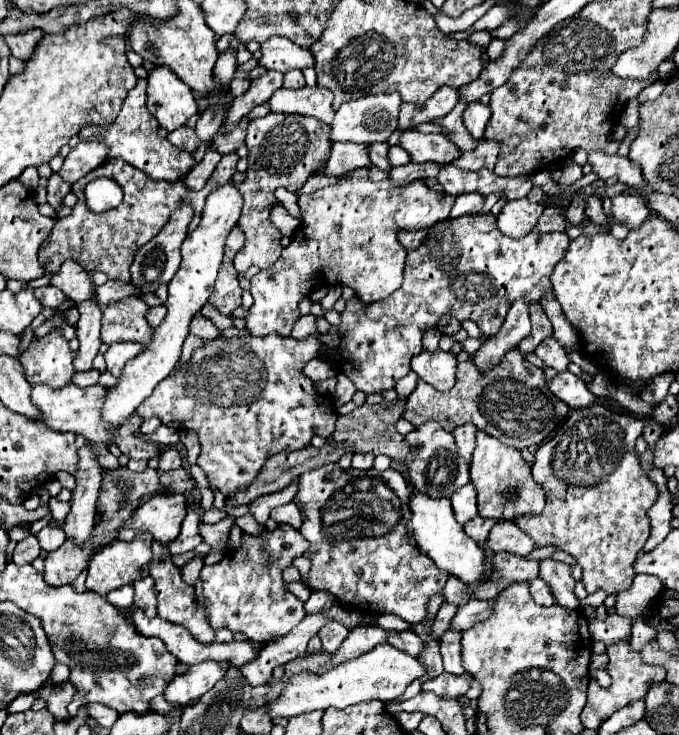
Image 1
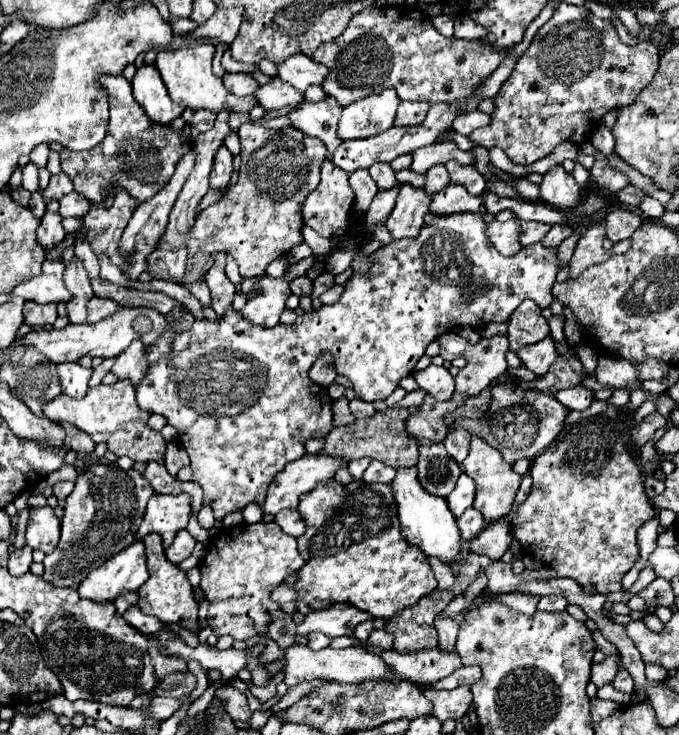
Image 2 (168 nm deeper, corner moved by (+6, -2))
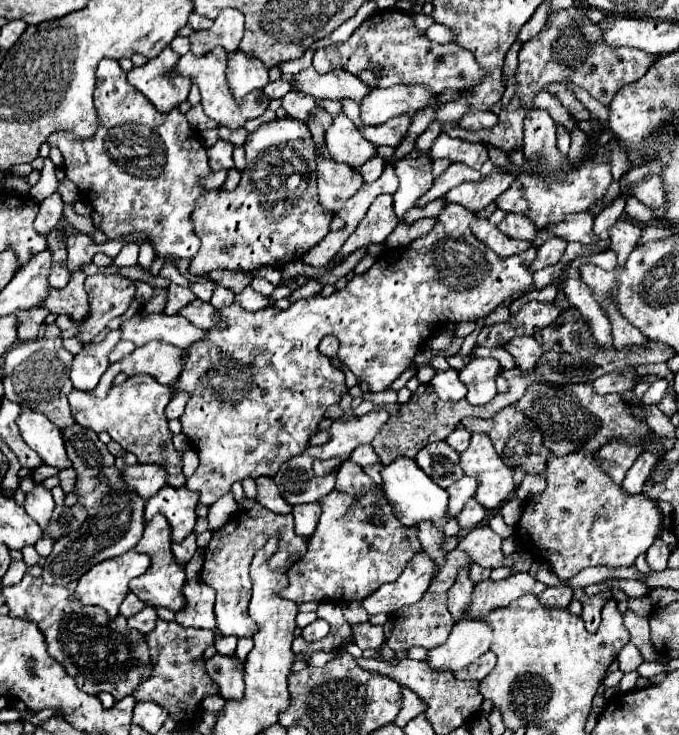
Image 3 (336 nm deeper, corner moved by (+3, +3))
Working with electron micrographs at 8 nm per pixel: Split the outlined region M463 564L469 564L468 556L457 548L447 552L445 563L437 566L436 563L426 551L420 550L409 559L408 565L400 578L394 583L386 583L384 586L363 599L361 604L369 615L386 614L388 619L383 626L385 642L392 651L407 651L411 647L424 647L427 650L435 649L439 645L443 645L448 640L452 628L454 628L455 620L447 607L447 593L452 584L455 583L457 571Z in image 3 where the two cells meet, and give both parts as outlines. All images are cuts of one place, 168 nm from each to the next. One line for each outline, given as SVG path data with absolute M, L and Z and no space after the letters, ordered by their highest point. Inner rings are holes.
M456 548L447 552L445 563L437 568L437 573L435 573L424 597L413 605L402 607L400 610L392 612L391 615L387 615L388 619L383 626L383 633L386 645L392 651L407 651L411 647L424 647L431 650L443 645L445 640L448 640L455 620L447 607L447 593L455 583L457 571L463 564L469 564L468 556L463 551Z
M420 550L409 559L400 578L384 586L363 599L361 604L369 615L392 612L413 605L426 594L430 583L437 573L438 566L426 551Z

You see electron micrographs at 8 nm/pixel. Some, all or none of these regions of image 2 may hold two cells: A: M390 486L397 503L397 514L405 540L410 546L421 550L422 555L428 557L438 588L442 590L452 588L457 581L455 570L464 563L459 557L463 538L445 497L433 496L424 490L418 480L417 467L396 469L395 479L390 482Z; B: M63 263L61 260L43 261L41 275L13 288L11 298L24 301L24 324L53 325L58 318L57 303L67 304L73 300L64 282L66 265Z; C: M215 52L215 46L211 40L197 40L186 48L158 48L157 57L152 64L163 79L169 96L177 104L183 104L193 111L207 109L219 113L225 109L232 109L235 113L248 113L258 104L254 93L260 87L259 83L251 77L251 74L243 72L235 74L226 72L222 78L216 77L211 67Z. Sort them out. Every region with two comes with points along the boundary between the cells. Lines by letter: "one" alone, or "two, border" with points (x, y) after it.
A: two, border (429, 559), (437, 558), (441, 562), (447, 563), (454, 570)
B: two, border (24, 301), (35, 300), (39, 303), (56, 303)
C: two, border (222, 78), (222, 83), (236, 95), (253, 95)

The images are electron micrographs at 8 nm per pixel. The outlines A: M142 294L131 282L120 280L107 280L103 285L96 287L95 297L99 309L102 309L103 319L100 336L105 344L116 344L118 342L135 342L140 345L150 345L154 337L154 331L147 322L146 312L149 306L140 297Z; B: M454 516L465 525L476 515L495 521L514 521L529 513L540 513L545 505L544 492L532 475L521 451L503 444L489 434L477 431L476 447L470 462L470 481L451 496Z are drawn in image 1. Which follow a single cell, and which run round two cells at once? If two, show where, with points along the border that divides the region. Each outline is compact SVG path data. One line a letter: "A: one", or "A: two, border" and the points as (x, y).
A: two, border (139, 297), (130, 296), (112, 300), (102, 309)
B: two, border (469, 481), (475, 489), (478, 514)

